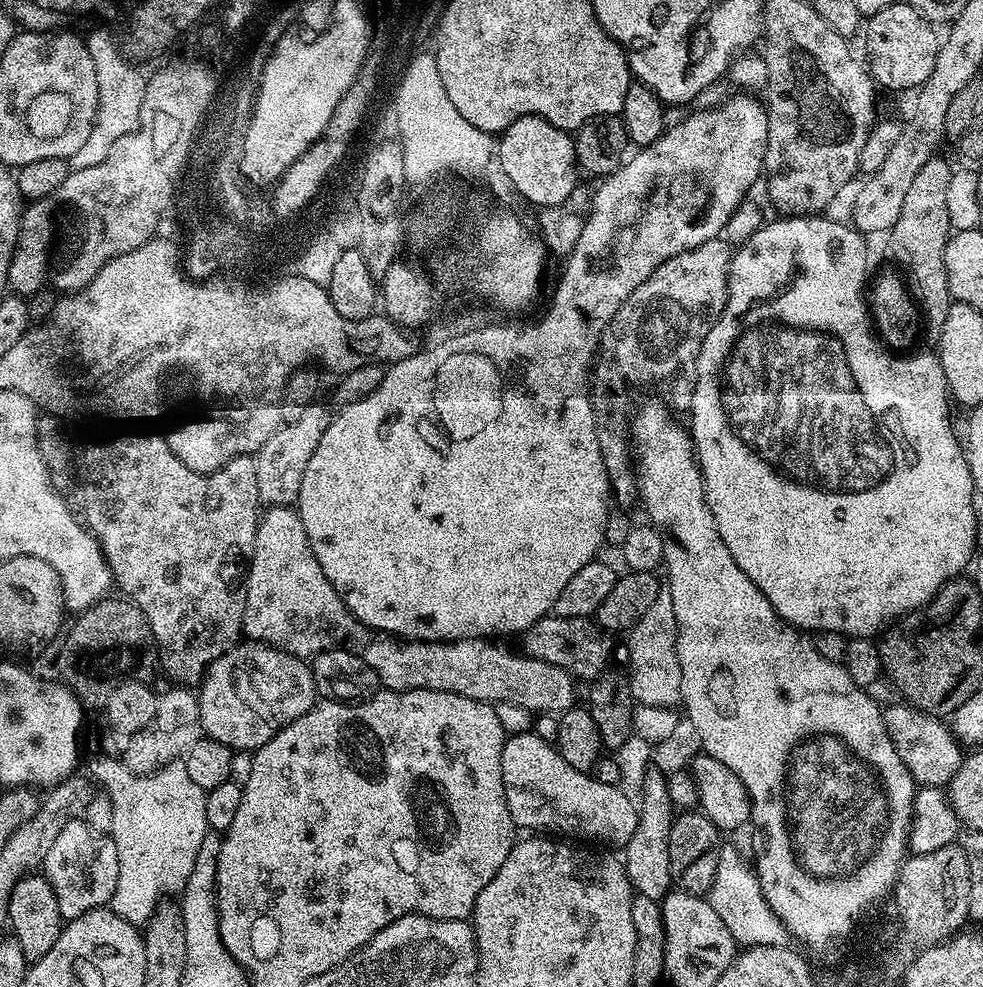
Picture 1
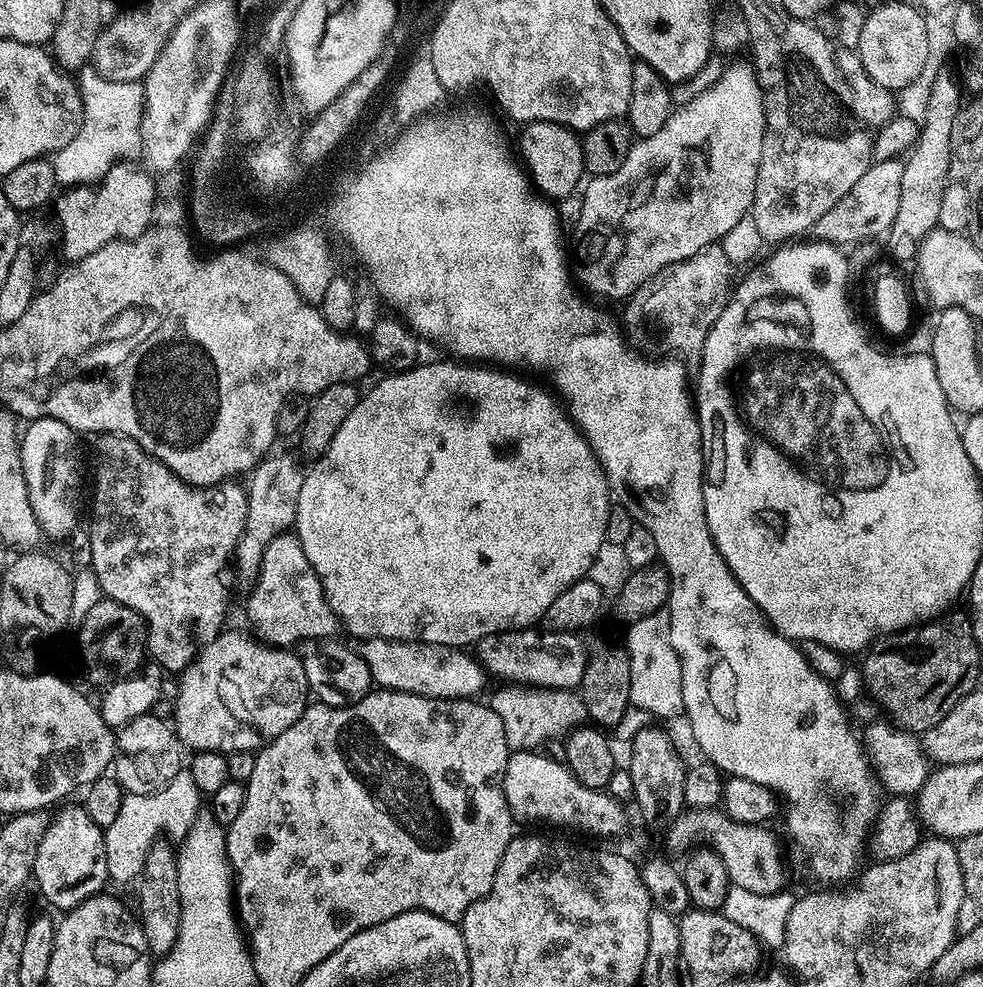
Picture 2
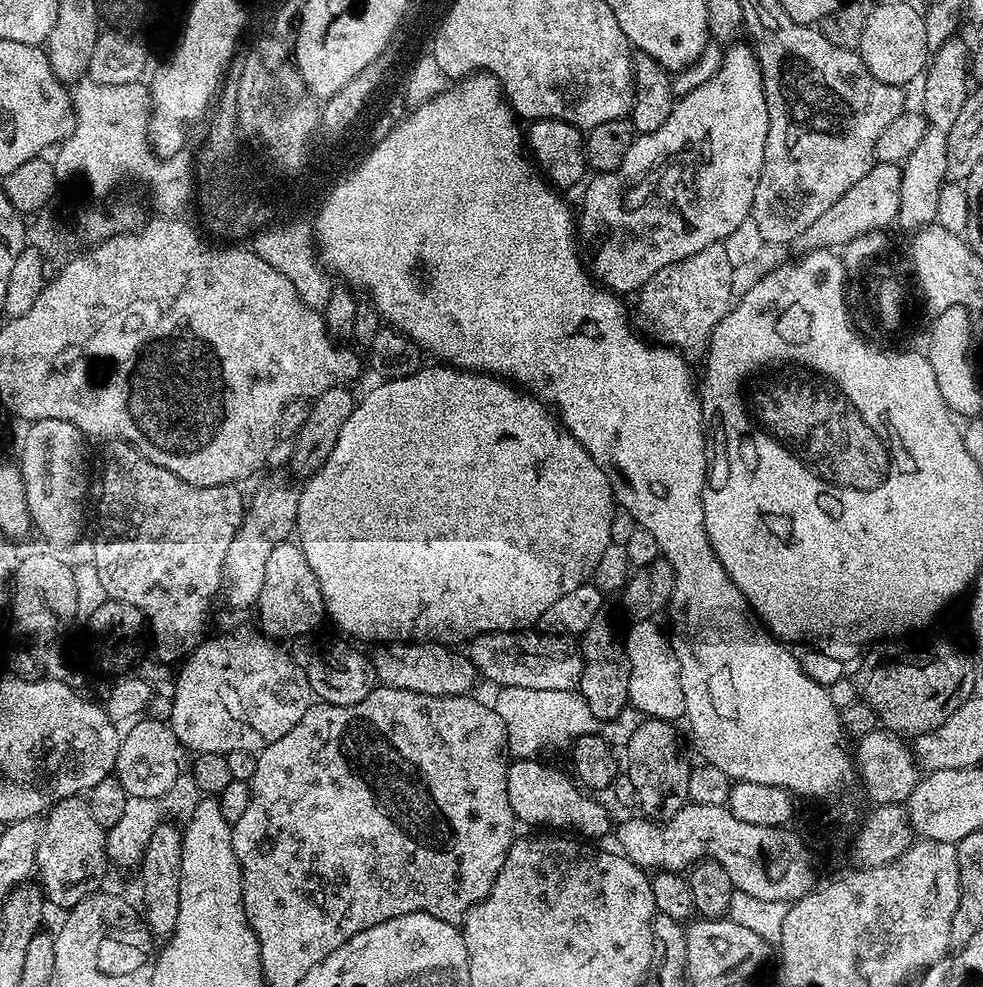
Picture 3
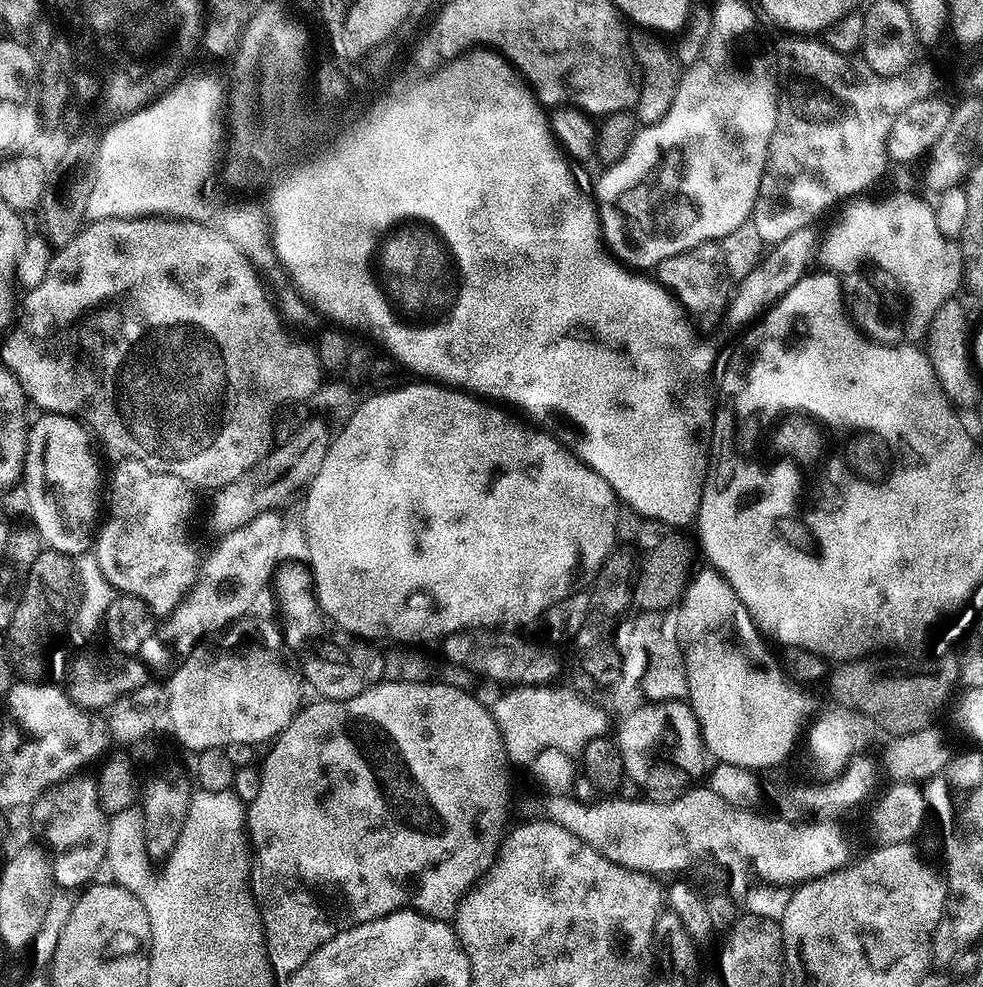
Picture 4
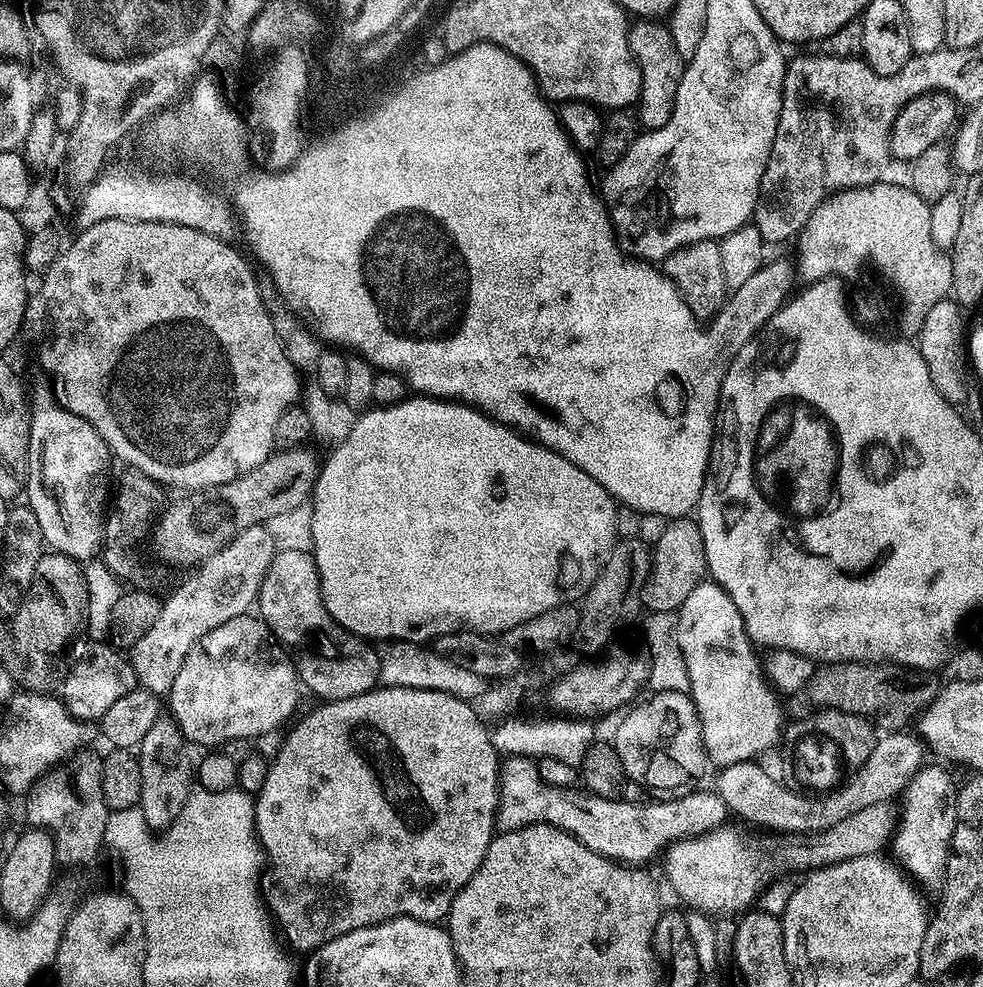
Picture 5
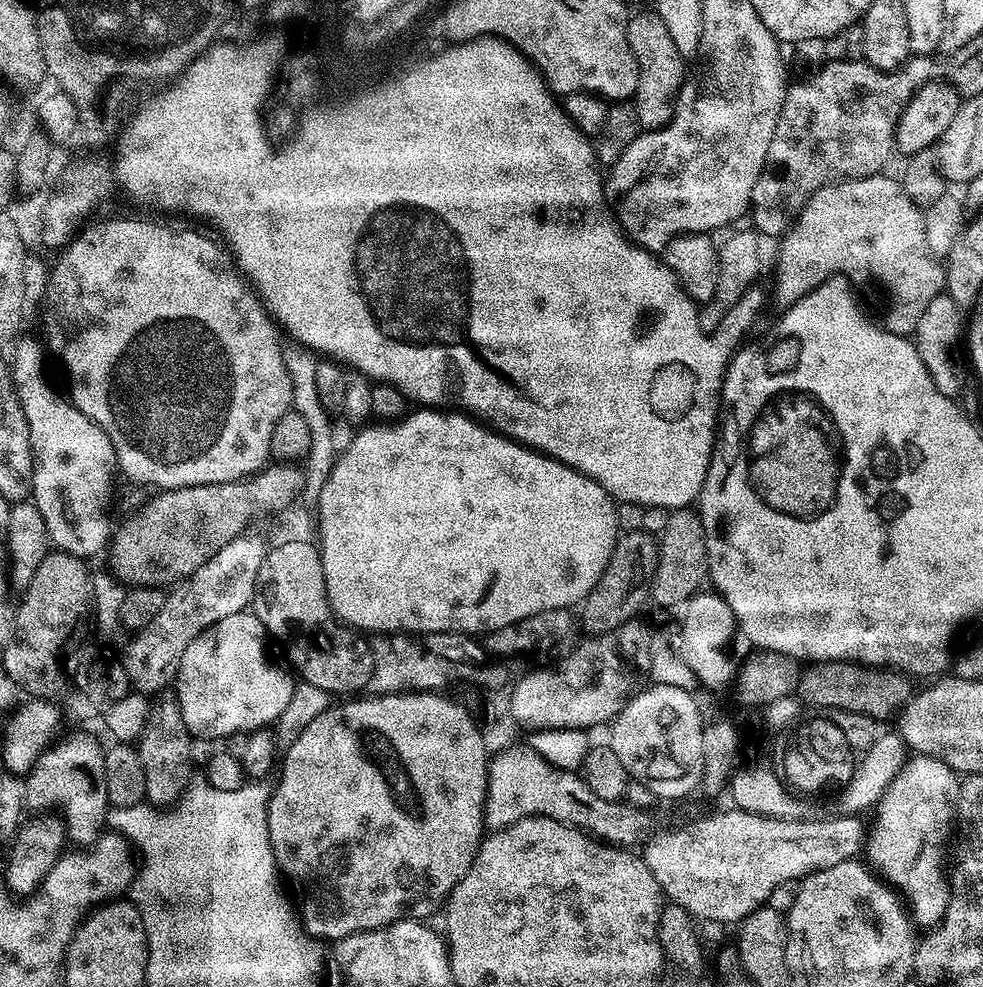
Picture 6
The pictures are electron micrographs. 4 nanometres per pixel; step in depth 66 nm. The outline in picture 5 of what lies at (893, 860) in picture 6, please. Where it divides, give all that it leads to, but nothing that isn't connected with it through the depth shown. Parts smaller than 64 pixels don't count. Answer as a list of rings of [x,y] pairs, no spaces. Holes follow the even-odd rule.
[[[931,766],[922,768],[906,785],[904,799],[910,805],[907,806],[904,816],[902,814],[901,824],[895,831],[894,845],[896,844],[896,852],[900,855],[898,858],[903,867],[909,873],[914,872],[917,881],[922,880],[926,884],[939,885],[944,879],[944,871],[948,869],[952,832],[956,829],[956,805],[951,799],[947,800],[951,788],[951,778],[942,769]]]

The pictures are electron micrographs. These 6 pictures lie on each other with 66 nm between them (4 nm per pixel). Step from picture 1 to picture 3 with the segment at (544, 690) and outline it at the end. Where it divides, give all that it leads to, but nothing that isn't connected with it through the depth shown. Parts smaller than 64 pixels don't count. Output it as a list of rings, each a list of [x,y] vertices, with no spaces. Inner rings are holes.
[[[401,642],[387,645],[384,651],[388,652],[371,653],[370,659],[377,681],[390,688],[414,690],[414,694],[431,696],[463,696],[473,691],[472,683],[478,680],[476,667],[467,655],[446,644]]]

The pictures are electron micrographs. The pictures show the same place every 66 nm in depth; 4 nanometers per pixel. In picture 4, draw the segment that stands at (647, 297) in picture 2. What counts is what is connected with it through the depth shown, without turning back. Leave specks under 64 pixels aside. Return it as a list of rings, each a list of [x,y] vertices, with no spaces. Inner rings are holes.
[[[720,242],[699,244],[682,254],[666,258],[654,269],[654,276],[679,301],[681,308],[693,321],[704,328],[712,328],[725,319],[730,303],[730,275],[726,254]]]

